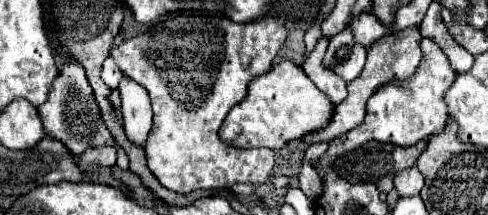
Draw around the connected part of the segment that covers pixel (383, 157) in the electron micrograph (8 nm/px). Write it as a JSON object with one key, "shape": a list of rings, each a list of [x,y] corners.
{"shape":[[[423,140],[417,142],[415,146],[407,146],[407,148],[393,146],[393,144],[381,144],[381,142],[367,142],[361,148],[337,158],[337,162],[333,162],[333,170],[337,174],[341,174],[343,178],[347,178],[349,182],[373,182],[379,188],[379,192],[387,194],[393,190],[393,176],[399,170],[411,168],[417,162],[423,148],[425,148]]]}

